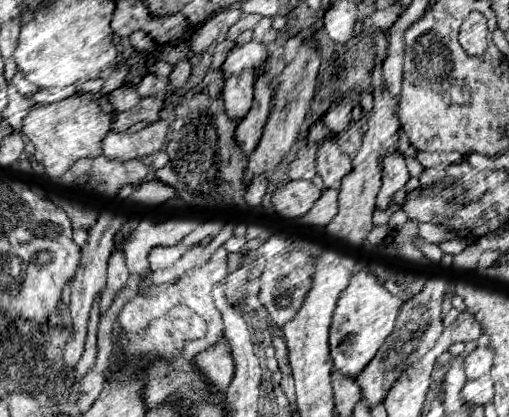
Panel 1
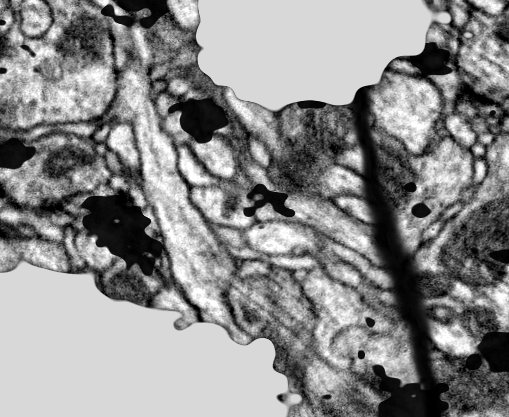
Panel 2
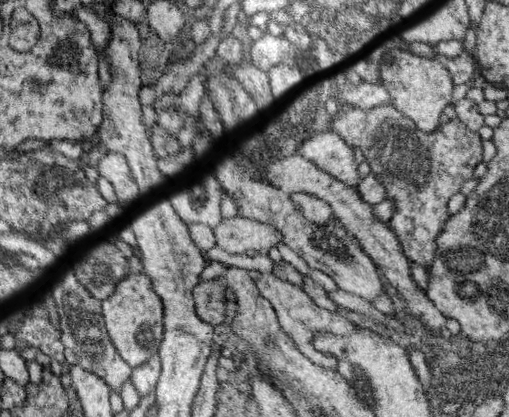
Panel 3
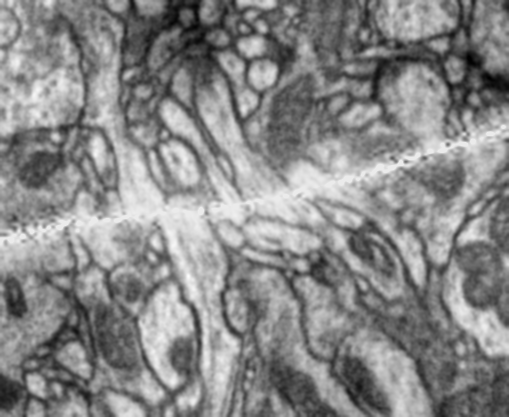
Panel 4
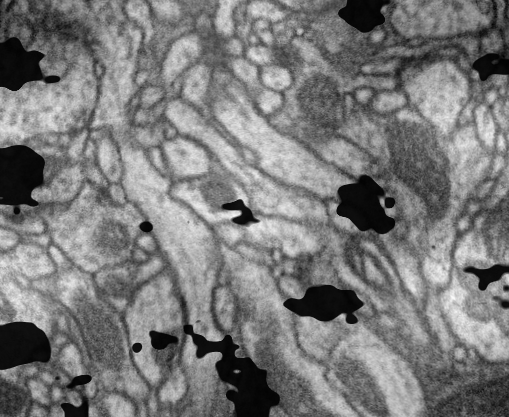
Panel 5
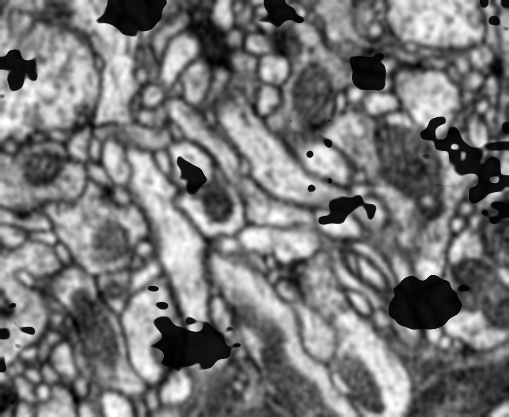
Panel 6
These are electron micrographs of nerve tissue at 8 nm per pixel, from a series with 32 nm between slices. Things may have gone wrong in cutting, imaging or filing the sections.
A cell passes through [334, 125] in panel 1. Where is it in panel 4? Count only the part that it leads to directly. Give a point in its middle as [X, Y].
[143, 91]

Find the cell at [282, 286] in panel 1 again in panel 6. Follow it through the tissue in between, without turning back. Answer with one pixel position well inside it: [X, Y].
[221, 315]

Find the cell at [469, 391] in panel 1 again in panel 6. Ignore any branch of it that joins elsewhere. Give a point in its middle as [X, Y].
[24, 415]

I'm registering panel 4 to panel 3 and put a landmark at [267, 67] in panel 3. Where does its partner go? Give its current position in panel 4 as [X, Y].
[250, 59]

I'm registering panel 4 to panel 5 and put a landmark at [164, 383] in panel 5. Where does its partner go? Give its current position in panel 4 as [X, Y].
[182, 386]

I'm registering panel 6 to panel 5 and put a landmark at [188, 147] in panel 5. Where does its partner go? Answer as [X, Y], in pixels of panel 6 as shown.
[195, 153]

